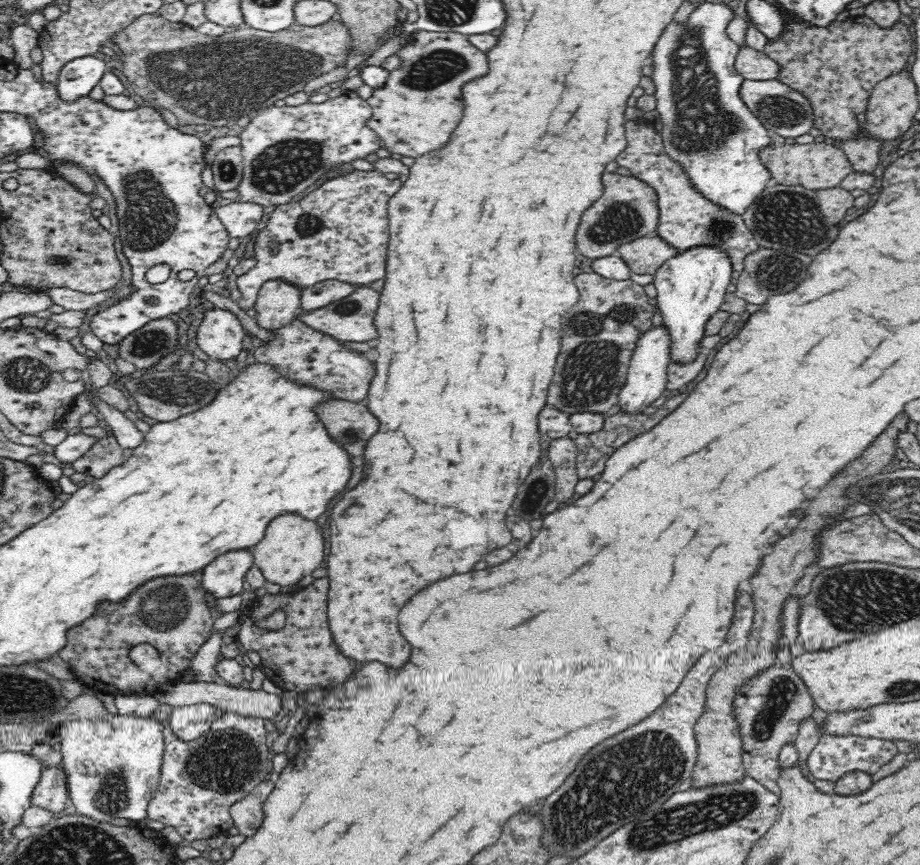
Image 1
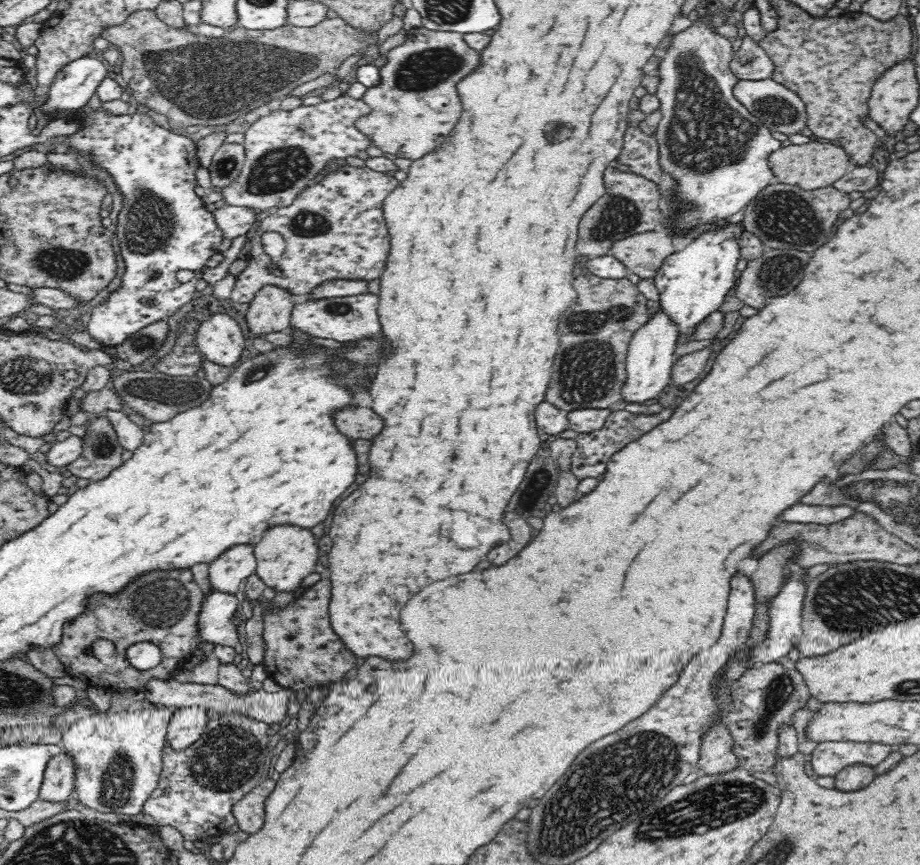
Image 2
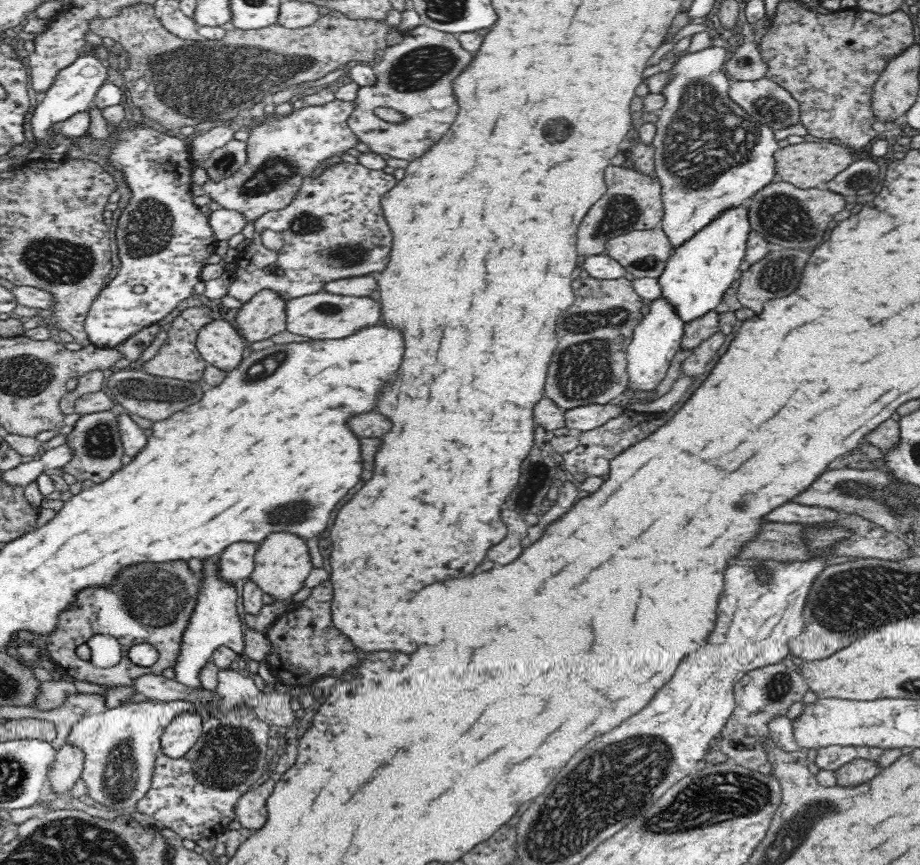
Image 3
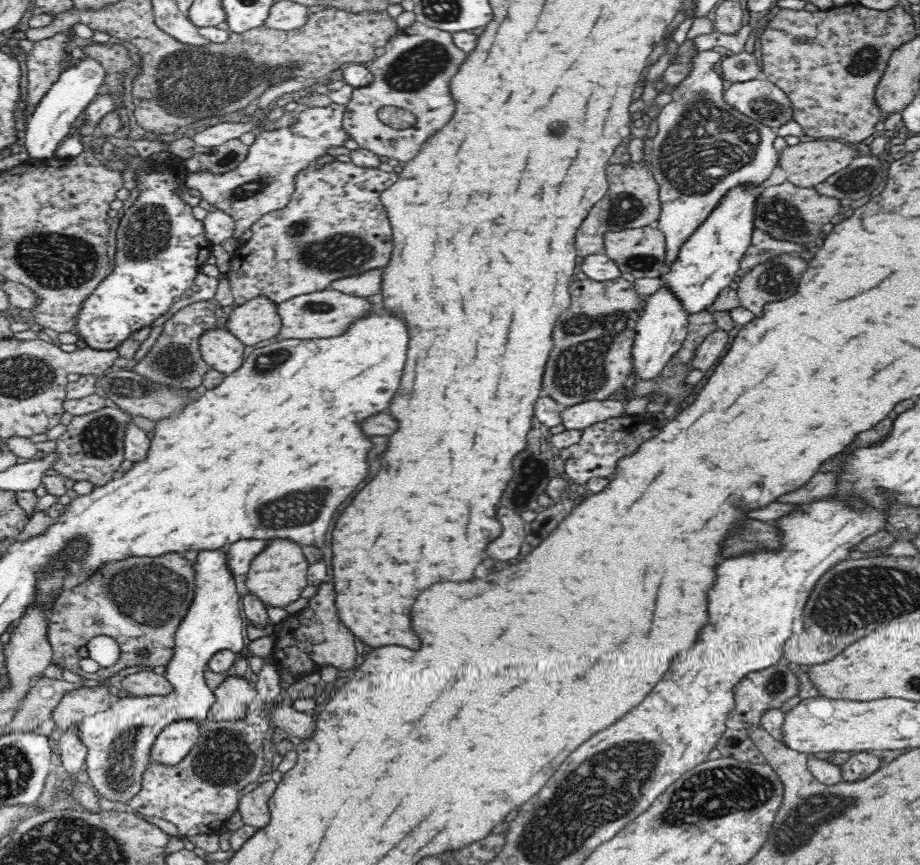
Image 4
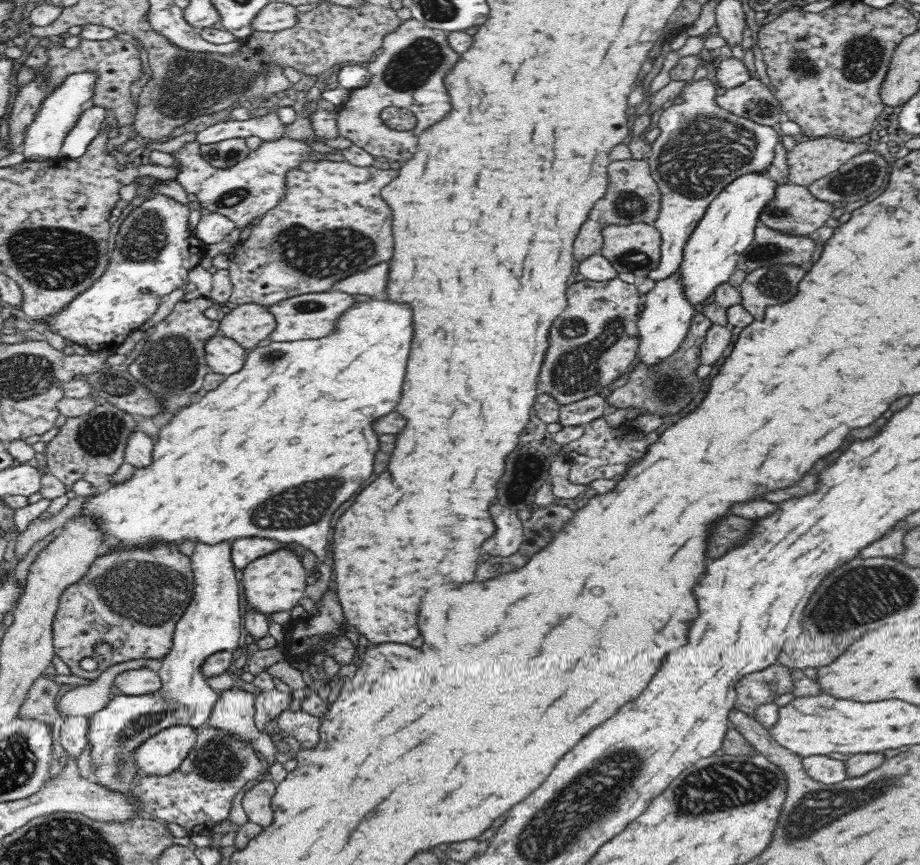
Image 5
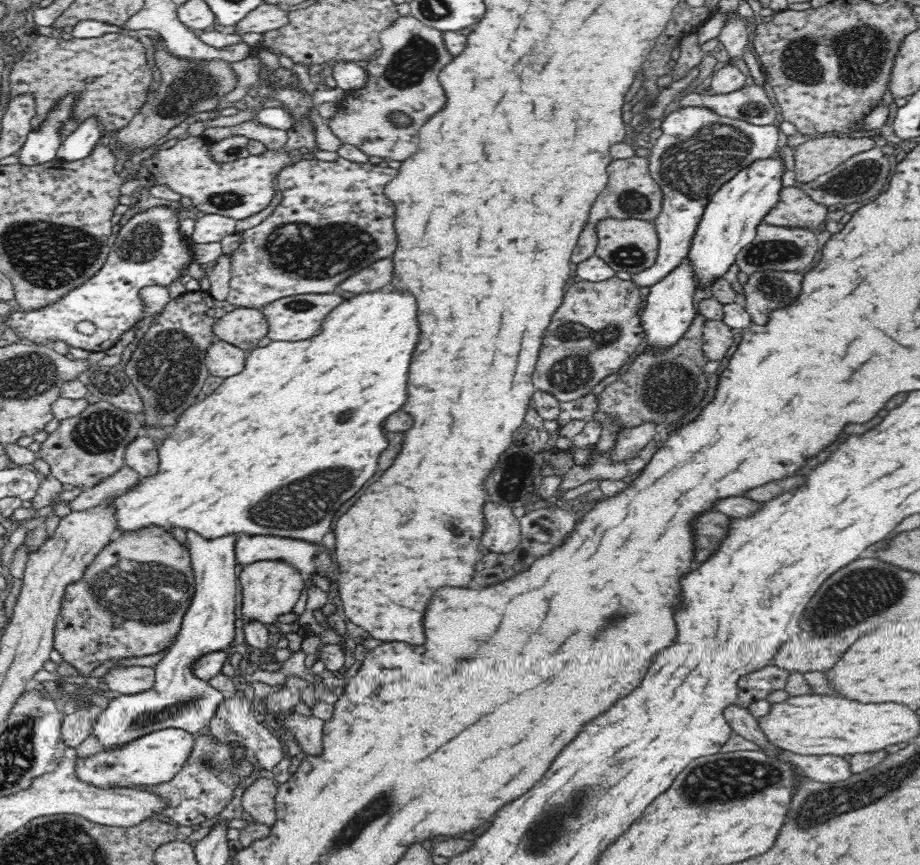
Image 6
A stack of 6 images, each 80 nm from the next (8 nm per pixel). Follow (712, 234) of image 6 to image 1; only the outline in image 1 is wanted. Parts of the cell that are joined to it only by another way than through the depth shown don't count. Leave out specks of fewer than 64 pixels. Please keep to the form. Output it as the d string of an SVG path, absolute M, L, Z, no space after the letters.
M715 242L702 244L702 246L690 246L688 250L682 250L682 252L669 258L656 271L652 282L657 290L657 306L664 320L664 325L672 337L673 363L686 363L695 360L701 352L699 342L705 337L706 324L724 302L727 293L726 288L732 282L732 271L731 253Z

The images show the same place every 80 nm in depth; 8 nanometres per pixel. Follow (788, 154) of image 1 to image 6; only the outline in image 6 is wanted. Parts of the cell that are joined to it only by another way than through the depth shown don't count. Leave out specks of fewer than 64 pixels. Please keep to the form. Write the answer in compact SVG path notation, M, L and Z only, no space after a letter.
M821 137L810 140L797 139L795 166L797 179L810 182L826 174L852 156L872 150L876 142L870 137Z

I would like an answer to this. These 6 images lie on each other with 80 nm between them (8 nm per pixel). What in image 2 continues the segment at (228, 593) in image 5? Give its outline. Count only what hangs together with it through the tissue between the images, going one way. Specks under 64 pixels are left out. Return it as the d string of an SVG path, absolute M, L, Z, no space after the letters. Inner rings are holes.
M210 587L208 594L203 594L203 604L198 614L198 646L186 656L182 669L193 670L206 659L204 645L222 645L232 647L241 653L244 646L240 642L238 629L232 622L234 613L239 607L234 594L220 592ZM139 705L124 709L120 712L110 713L108 711L98 712L95 715L90 715L86 718L78 719L74 721L65 731L62 731L61 744L63 745L63 750L67 752L70 756L73 756L75 762L75 794L77 799L88 806L88 809L98 812L114 812L116 814L126 814L126 815L138 815L142 814L142 807L148 800L152 790L156 790L156 784L158 784L158 776L160 776L160 770L162 770L162 751L163 746L166 744L166 732L172 718L173 712L180 709L180 706L149 706L147 708L141 707Z

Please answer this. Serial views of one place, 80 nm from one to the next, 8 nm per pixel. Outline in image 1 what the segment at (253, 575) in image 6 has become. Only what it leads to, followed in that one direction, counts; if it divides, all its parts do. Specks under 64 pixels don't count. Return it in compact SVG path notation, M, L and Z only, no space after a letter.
M294 513L284 514L270 522L264 538L251 547L250 551L254 557L254 565L258 565L264 578L272 584L279 584L281 588L297 584L318 568L324 558L324 538L316 522L308 522Z

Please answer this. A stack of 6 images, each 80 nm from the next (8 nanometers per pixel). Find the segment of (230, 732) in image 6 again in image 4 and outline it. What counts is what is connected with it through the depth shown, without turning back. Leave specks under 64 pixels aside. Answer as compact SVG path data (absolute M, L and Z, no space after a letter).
M244 670L242 676L229 676L215 689L215 701L211 706L208 720L237 723L246 716L248 705L256 696Z

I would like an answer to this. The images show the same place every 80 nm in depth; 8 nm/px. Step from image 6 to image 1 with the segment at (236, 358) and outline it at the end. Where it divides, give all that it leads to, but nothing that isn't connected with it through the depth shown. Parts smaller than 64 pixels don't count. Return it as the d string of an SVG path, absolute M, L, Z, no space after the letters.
M215 308L205 312L198 327L197 343L210 359L225 363L241 353L246 336L245 328L234 314Z

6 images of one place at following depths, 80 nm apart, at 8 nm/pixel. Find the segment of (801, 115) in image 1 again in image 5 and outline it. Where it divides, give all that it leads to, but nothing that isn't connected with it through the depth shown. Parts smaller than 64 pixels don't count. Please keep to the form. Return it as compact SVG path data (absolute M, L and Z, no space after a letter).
M748 79L744 84L720 92L714 103L734 115L757 125L774 127L786 119L780 101L760 79Z

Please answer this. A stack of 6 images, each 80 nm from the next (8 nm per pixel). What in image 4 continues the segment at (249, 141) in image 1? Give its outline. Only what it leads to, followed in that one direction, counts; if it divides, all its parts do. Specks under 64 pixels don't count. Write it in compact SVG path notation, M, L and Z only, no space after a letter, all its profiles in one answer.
M331 103L326 107L310 107L299 112L296 123L290 128L280 128L274 132L261 132L252 146L249 146L247 157L234 170L224 174L214 174L205 168L184 173L182 184L188 189L200 192L205 200L216 211L222 211L234 219L234 234L239 238L264 214L278 210L288 204L294 192L294 176L315 163L318 156L324 156L328 148L342 146L348 138L343 130L345 105Z

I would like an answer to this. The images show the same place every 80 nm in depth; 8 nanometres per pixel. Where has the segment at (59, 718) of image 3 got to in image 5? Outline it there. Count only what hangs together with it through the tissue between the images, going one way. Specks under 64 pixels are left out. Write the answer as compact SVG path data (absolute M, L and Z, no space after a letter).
M138 658L138 660L126 660L126 662L112 664L97 679L90 682L89 685L65 689L57 701L57 708L60 712L64 712L64 714L69 716L93 715L95 712L102 710L110 702L111 697L115 693L112 689L114 678L120 672L138 667L158 670L160 664L162 664L162 658L158 658L158 660L153 658Z

